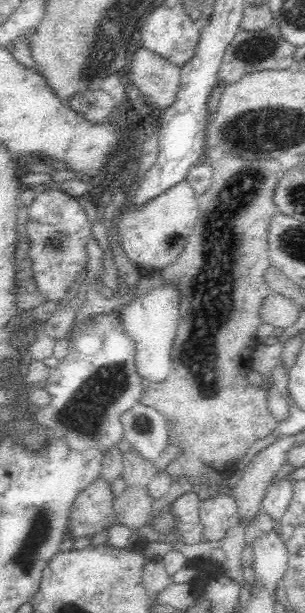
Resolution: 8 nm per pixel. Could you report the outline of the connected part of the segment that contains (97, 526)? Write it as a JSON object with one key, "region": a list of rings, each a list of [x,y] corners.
{"region":[[[98,477],[73,501],[65,535],[77,542],[107,531],[115,524],[113,501],[109,483]]]}

